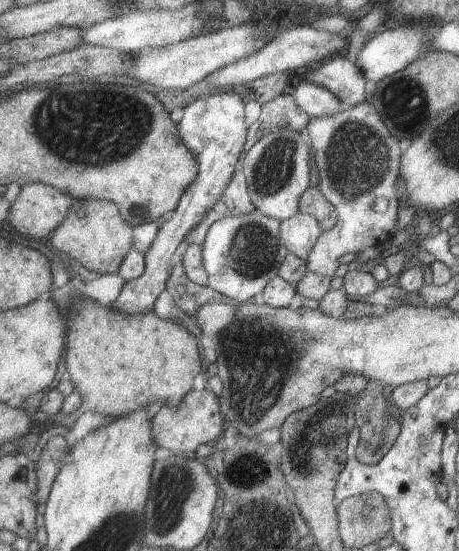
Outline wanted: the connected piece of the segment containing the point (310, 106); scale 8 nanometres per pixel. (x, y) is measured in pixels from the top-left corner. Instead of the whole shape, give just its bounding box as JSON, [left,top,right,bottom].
[290,80,341,116]

